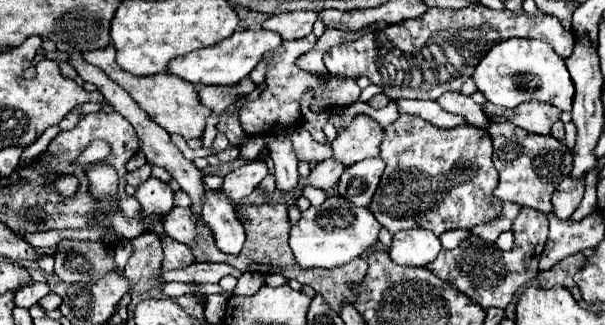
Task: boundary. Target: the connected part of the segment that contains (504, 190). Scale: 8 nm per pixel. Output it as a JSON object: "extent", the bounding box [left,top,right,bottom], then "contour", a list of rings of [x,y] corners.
{"extent":[488,121,572,213],"contour":[[[510,121],[492,123],[488,127],[488,133],[494,143],[492,161],[500,175],[494,197],[498,197],[500,201],[512,201],[518,205],[540,209],[542,213],[550,213],[550,197],[554,189],[572,171],[572,153],[566,143],[554,139],[552,135],[526,133]]]}

